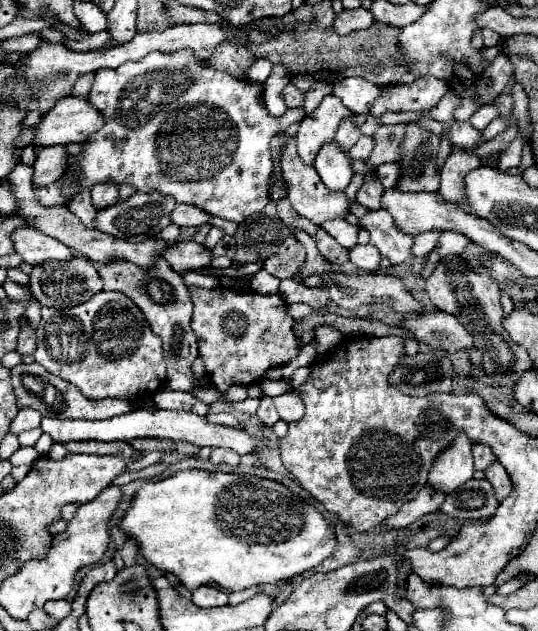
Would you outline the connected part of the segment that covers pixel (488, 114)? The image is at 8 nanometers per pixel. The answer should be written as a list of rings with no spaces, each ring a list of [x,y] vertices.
[[[490,103],[490,105],[480,107],[480,109],[470,117],[470,123],[472,123],[472,127],[476,127],[476,129],[482,131],[490,121],[494,121],[494,119],[498,119],[498,117],[500,117],[498,105],[496,105],[496,103]]]

